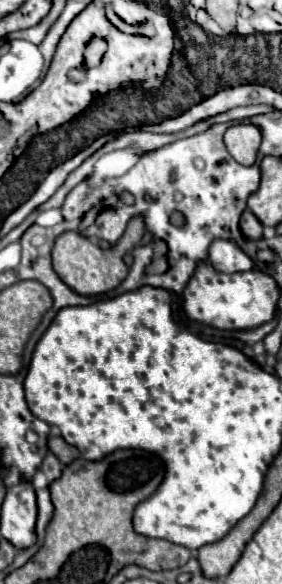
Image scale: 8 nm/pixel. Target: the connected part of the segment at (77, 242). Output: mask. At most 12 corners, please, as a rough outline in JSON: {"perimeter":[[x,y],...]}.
{"perimeter":[[134,216],[110,250],[66,232],[56,240],[58,278],[80,296],[114,290],[128,274],[122,256],[144,236]]}

